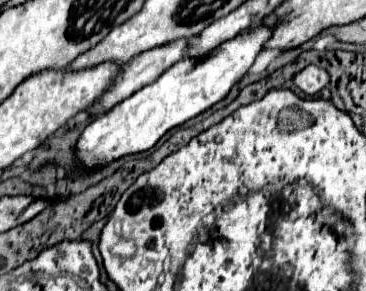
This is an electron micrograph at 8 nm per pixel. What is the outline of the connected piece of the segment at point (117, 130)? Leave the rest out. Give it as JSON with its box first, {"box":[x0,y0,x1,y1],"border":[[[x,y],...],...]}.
{"box":[76,24,274,168],"border":[[[258,24],[254,28],[248,28],[246,32],[240,32],[238,38],[228,40],[226,44],[220,44],[218,48],[214,48],[214,52],[210,52],[210,56],[204,56],[202,60],[194,60],[192,56],[186,56],[180,62],[176,62],[172,68],[168,68],[156,82],[140,88],[132,96],[128,96],[126,100],[122,100],[120,104],[116,104],[106,116],[94,118],[84,128],[84,132],[82,132],[82,136],[80,136],[78,144],[76,144],[76,152],[78,152],[80,162],[84,166],[88,166],[88,168],[98,168],[98,166],[104,166],[104,164],[120,158],[120,156],[144,152],[144,150],[152,148],[170,128],[188,122],[190,118],[202,114],[204,110],[208,110],[210,106],[214,106],[216,102],[220,102],[230,92],[230,88],[250,70],[250,66],[254,64],[256,56],[264,48],[266,40],[270,40],[272,30],[274,30],[274,26]]]}

